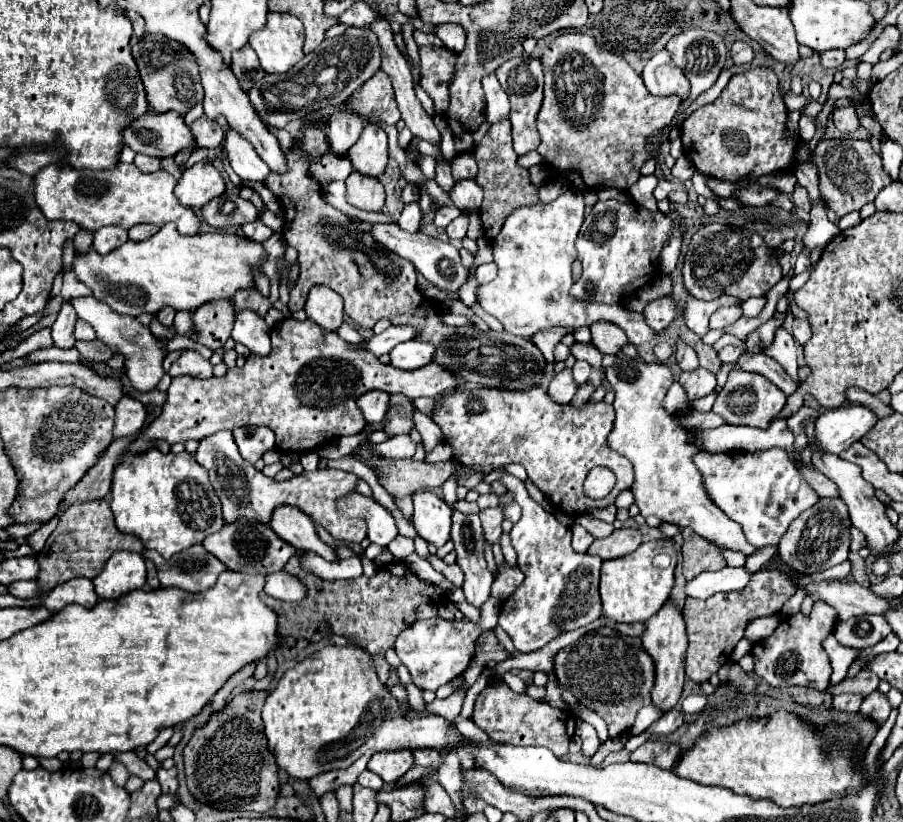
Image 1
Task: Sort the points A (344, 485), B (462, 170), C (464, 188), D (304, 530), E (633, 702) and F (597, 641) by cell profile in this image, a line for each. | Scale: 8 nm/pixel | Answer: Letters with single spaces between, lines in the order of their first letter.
A
B
C
D
E F

